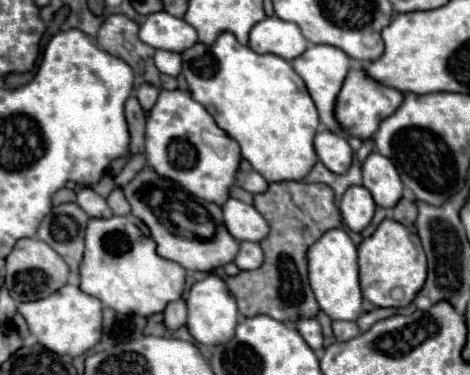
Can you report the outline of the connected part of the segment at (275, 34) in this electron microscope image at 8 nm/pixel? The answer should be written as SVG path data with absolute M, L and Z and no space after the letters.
M271 16L253 26L249 48L257 54L275 54L285 60L293 60L297 54L307 50L307 40L297 24Z

